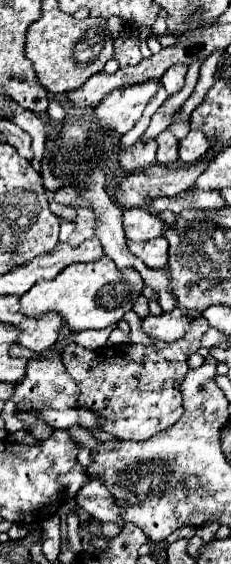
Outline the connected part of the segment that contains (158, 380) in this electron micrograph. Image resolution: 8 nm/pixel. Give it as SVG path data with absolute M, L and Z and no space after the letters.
M203 316L191 324L185 338L175 342L155 342L153 346L119 344L87 350L79 344L69 344L63 352L63 366L75 378L81 390L79 404L99 414L101 428L119 440L147 440L169 426L181 414L181 382L189 370L187 360L201 348L201 336L209 324Z

